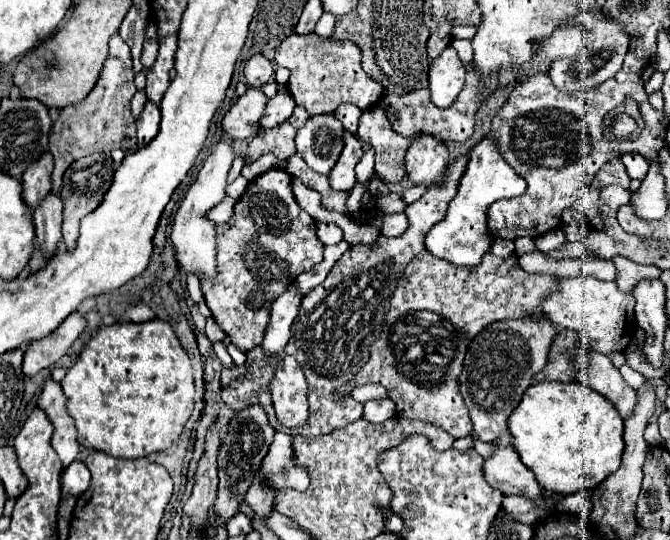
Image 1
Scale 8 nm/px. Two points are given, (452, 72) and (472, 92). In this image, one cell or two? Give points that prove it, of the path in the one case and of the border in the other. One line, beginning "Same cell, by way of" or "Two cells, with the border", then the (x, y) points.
Two cells, with the border (430, 94), (430, 100), (434, 103), (434, 106), (443, 109), (452, 106), (465, 86), (465, 65)

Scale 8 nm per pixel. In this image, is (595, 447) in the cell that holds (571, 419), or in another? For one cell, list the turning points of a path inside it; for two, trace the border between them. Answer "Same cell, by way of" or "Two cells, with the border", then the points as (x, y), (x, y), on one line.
Same cell, by way of (579, 429)

